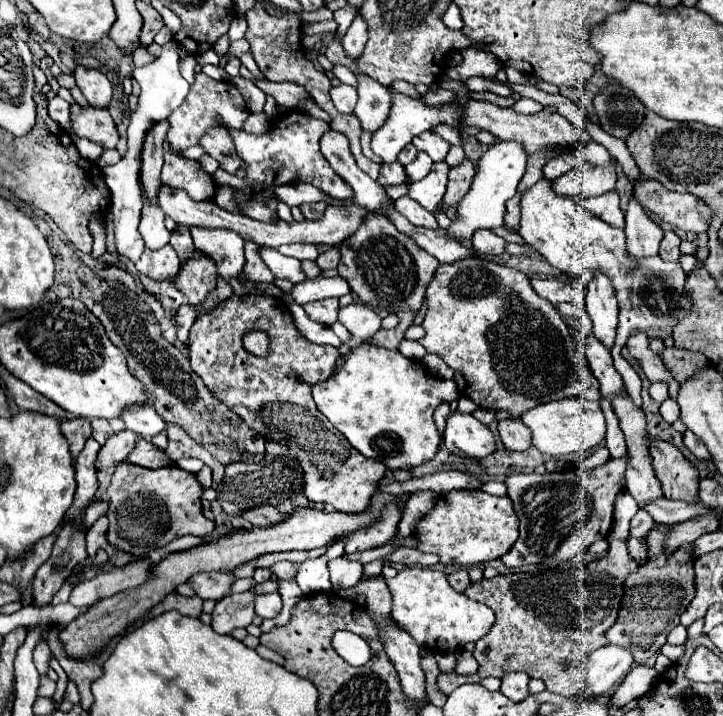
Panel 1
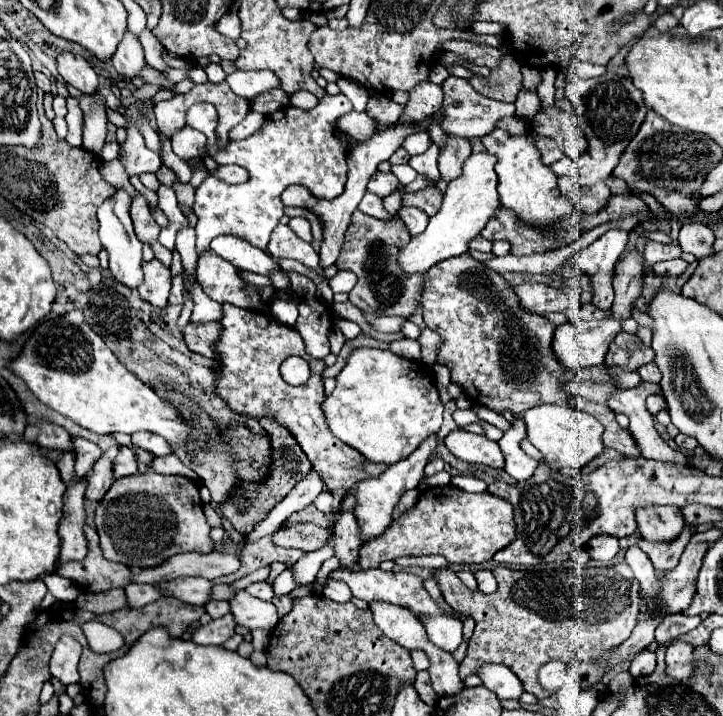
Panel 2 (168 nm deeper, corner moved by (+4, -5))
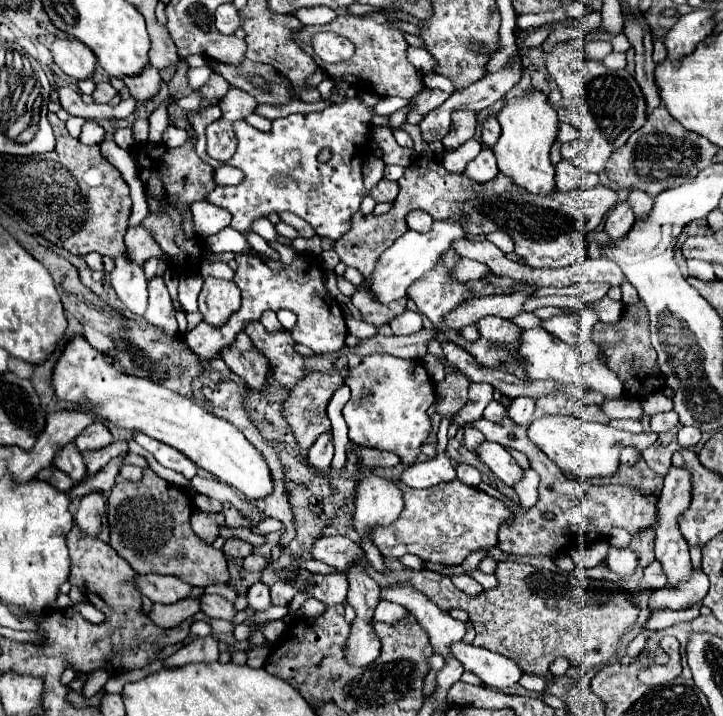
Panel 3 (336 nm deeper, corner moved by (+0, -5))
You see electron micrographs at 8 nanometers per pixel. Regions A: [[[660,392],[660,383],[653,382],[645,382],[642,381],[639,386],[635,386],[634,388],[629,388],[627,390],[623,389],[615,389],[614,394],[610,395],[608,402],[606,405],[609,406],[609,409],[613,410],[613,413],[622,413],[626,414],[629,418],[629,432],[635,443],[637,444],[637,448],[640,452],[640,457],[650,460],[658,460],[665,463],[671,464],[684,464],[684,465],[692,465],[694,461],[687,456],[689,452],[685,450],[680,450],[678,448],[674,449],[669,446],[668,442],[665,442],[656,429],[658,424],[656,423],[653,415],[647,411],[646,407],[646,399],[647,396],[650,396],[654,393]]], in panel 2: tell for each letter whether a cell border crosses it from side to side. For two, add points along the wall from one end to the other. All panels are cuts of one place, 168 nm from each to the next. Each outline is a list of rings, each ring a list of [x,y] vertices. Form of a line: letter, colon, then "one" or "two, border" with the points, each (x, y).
A: one

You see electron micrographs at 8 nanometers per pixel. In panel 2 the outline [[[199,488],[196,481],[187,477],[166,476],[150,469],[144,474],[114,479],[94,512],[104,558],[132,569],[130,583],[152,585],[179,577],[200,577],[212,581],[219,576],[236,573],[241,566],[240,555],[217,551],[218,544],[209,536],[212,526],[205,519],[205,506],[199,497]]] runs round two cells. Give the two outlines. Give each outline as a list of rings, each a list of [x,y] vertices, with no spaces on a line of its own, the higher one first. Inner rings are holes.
[[[150,469],[144,474],[138,473],[114,479],[111,488],[107,490],[94,512],[94,521],[104,558],[110,562],[125,564],[132,570],[138,570],[161,566],[165,559],[176,554],[213,553],[217,550],[218,544],[214,543],[209,536],[212,526],[205,519],[205,506],[199,497],[199,488],[196,481],[187,477],[166,476]]]
[[[185,552],[165,559],[161,566],[133,570],[130,583],[157,584],[179,577],[200,577],[209,581],[236,573],[241,566],[240,555],[221,553],[200,554]]]

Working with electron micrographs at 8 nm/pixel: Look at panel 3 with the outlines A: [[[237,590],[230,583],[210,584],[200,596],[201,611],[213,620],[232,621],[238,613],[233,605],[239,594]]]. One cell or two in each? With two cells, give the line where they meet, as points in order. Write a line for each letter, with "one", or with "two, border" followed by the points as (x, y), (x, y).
A: two, border (204, 594), (217, 593), (233, 602)

